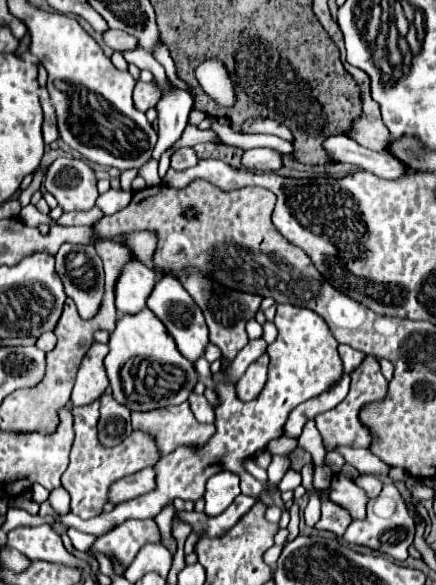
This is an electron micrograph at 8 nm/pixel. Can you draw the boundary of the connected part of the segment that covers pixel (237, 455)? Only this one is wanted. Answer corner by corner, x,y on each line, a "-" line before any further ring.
280,303
274,323
278,323
278,337
272,345
268,345
268,355
270,355
268,383
264,385
260,397
244,403
236,397
236,389
232,383
218,383
218,387
214,387
218,399
218,405
214,407
216,433
210,437
208,445
200,445
200,447
184,445
168,453
164,459
160,459
160,463
156,465
158,487
152,493
146,493
132,501
118,503
114,511
102,513
100,517
88,521
82,521
74,513
70,513
62,519
62,523
66,527
74,527
82,533
90,533
98,537
108,533
114,525
124,523
126,519
154,519
174,499
188,499
188,501
202,499
206,491
206,481
220,471
236,473
240,477
243,494
259,497
264,490
264,483
254,479
244,469
244,459
252,459
258,451
268,447
268,441
278,439
284,433
284,423
288,419
288,413
296,405
328,391
344,375
342,359
338,353
338,341
334,339
326,321
318,313
314,313
312,309

